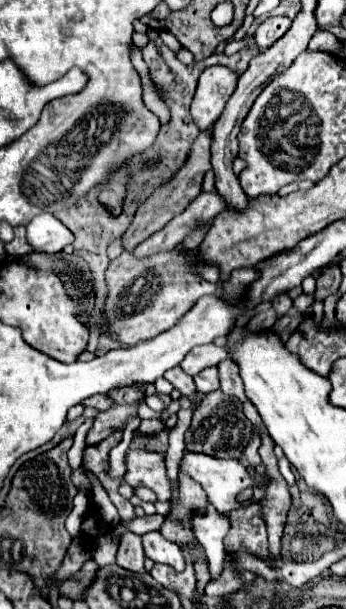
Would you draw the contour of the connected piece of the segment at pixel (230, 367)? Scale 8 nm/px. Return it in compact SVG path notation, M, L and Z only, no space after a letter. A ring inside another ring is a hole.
M226 358L224 362L218 364L218 370L220 370L220 390L224 394L230 394L230 396L236 396L240 402L246 402L246 394L244 394L244 384L242 384L242 378L238 374L238 366Z

